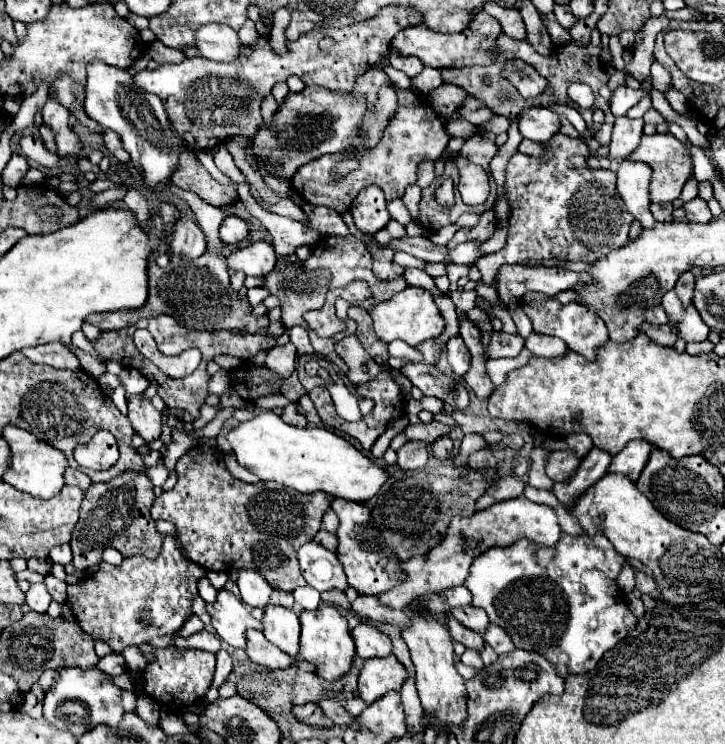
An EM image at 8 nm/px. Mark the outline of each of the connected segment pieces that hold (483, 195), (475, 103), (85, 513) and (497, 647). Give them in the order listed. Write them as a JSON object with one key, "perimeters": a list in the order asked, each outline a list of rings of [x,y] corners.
{"perimeters":[[[[457,158],[459,164],[459,184],[458,191],[465,204],[483,204],[489,196],[489,176],[487,172],[465,160]]],[[[469,96],[467,100],[465,100],[465,106],[461,108],[461,112],[459,112],[465,120],[469,120],[471,124],[475,124],[475,126],[481,126],[483,122],[487,122],[487,120],[491,120],[495,114],[481,102],[481,100],[477,100],[475,96]]],[[[125,472],[123,476],[109,480],[105,484],[91,484],[85,492],[81,504],[81,516],[73,530],[71,550],[73,550],[73,566],[85,572],[91,566],[101,562],[101,552],[107,546],[115,546],[125,558],[127,556],[157,556],[161,550],[161,534],[155,528],[155,520],[151,518],[153,504],[153,484],[145,474]]],[[[489,624],[489,630],[487,630],[487,634],[483,634],[483,638],[487,638],[489,646],[491,646],[497,654],[509,654],[509,652],[515,650],[513,640],[509,638],[509,634],[507,634],[501,626]]]]}

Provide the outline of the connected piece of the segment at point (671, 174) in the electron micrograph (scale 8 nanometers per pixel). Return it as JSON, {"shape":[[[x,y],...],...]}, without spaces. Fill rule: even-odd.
{"shape":[[[653,134],[653,136],[643,136],[639,148],[627,158],[633,162],[645,162],[651,166],[653,174],[651,174],[651,202],[673,202],[675,198],[679,198],[681,188],[685,184],[685,180],[691,174],[693,168],[693,160],[689,150],[673,136],[673,134]]]}

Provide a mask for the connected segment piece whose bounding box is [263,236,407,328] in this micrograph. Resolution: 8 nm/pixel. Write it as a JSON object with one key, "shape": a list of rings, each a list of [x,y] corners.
{"shape":[[[325,236],[321,238],[319,246],[315,246],[313,256],[305,262],[301,262],[297,258],[297,254],[289,254],[289,256],[281,256],[277,258],[277,264],[273,268],[273,272],[269,272],[267,276],[263,276],[263,288],[269,294],[275,294],[281,300],[281,322],[285,328],[291,326],[305,326],[303,314],[309,310],[319,310],[325,304],[325,294],[331,288],[345,288],[351,282],[363,280],[367,282],[369,290],[371,290],[371,298],[363,300],[359,306],[361,308],[369,308],[385,298],[389,298],[389,294],[395,294],[397,290],[405,290],[407,282],[405,276],[399,276],[395,280],[379,280],[373,270],[371,270],[371,252],[365,248],[365,244],[361,240],[357,240],[355,236]]]}

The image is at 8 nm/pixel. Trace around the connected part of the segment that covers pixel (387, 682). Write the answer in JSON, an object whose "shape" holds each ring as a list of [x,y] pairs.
{"shape":[[[395,656],[365,660],[359,674],[359,696],[365,704],[373,704],[389,690],[399,690],[405,678],[407,672]]]}

